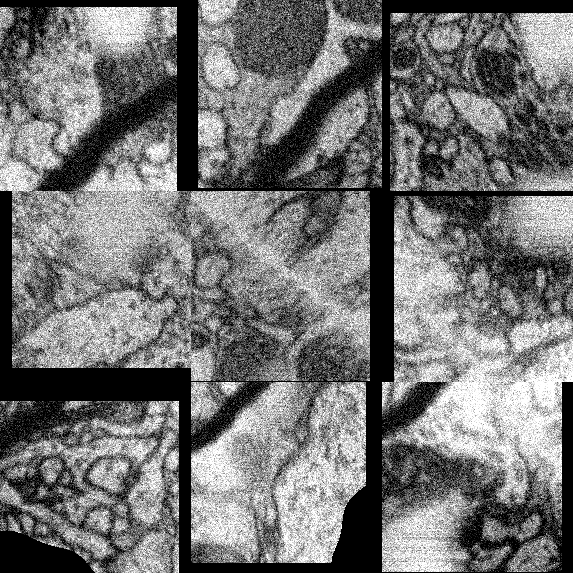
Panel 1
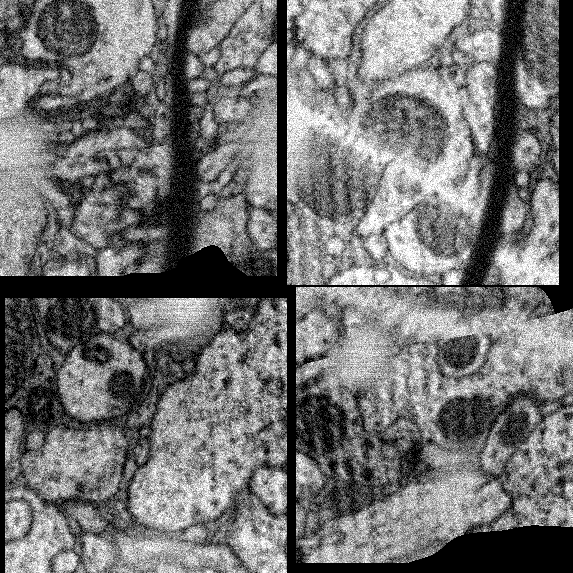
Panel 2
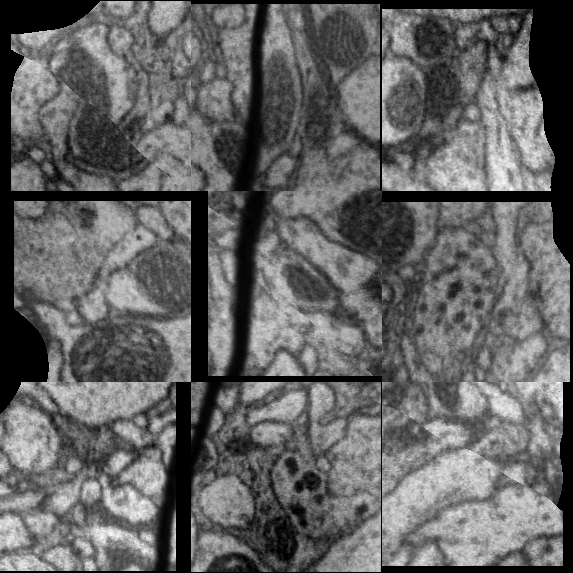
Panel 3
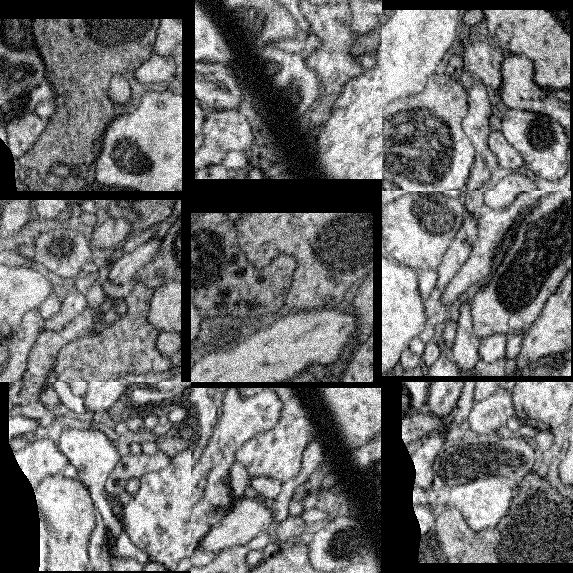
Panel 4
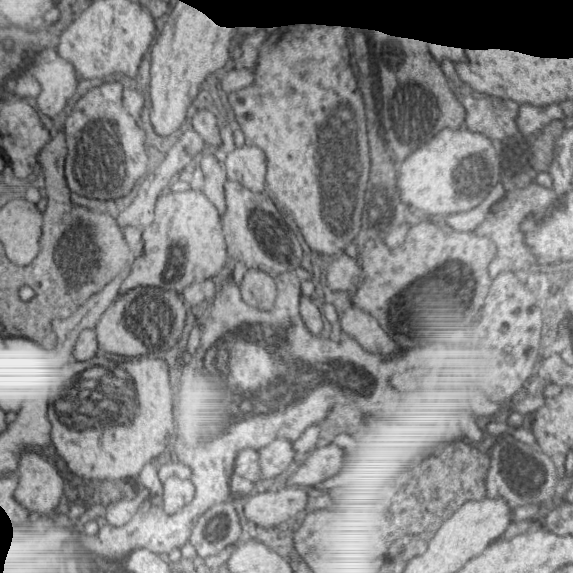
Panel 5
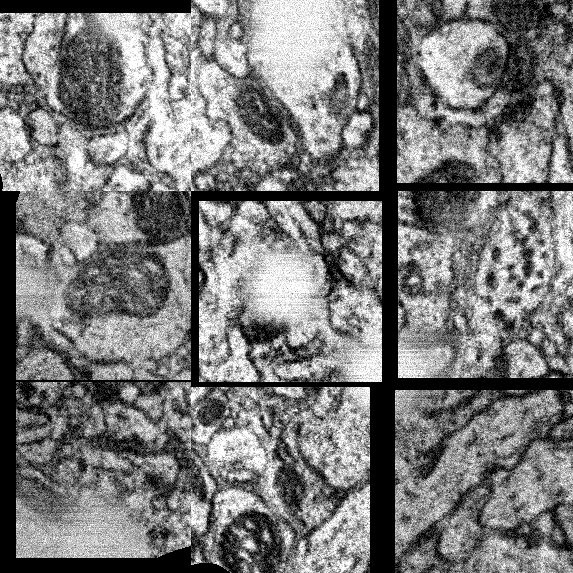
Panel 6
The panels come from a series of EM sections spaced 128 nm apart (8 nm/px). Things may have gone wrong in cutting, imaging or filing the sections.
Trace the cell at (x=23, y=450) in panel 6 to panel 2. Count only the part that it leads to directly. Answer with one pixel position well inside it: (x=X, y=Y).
(x=72, y=168)

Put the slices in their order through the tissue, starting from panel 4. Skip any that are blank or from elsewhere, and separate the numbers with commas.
4, 2, 1, 5, 3, 6

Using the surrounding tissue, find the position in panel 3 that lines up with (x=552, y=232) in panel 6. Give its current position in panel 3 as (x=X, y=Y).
(x=495, y=269)

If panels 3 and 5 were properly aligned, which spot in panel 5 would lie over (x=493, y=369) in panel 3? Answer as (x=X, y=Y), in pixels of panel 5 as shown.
(x=548, y=418)

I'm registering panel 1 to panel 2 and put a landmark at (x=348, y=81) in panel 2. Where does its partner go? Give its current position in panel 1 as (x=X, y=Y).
(x=275, y=323)

